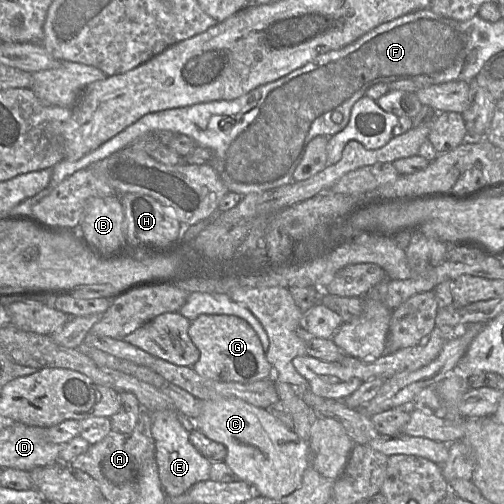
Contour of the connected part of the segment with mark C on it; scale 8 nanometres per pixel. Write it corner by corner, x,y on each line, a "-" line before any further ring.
235,398
203,400
194,426
212,441
226,448
224,463
239,480
254,485
260,496
280,499
294,492
310,466
308,442
280,423
267,409

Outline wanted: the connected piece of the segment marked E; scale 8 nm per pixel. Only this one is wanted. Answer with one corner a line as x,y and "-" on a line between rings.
160,410
151,413
151,434
154,440
158,477
167,498
183,494
197,482
209,480
211,462
189,442
189,432
180,424
176,410

